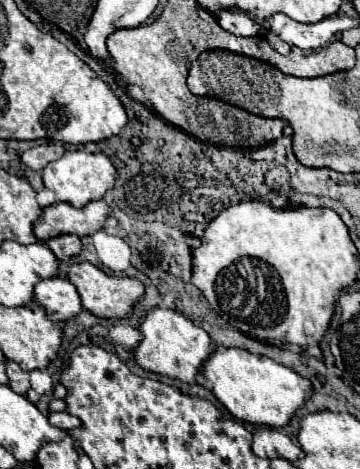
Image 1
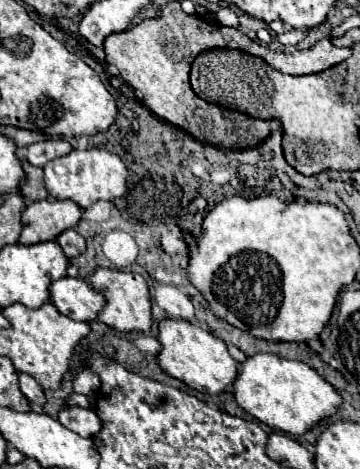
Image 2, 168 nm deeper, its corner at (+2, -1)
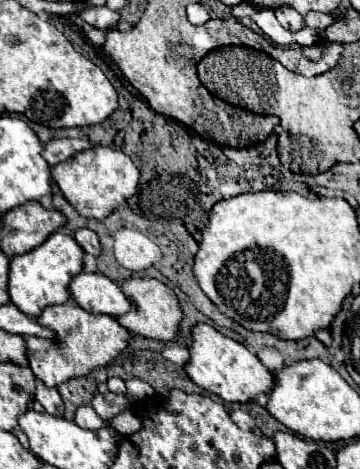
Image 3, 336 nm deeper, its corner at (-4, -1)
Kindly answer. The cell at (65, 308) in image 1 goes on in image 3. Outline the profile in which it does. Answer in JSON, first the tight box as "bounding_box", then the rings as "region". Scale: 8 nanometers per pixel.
{"bounding_box":[70,272,130,316],"region":[[[80,272],[70,282],[70,296],[86,312],[98,312],[108,316],[120,316],[130,310],[128,298],[122,294],[120,286],[106,276],[94,272]]]}

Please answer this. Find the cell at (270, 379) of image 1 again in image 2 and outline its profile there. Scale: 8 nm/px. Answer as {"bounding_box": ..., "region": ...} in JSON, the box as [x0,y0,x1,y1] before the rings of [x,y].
{"bounding_box":[234,354,342,436],"region":[[[256,354],[246,358],[234,380],[234,396],[236,402],[262,424],[292,436],[306,434],[318,426],[320,420],[336,414],[342,404],[340,392],[314,368],[276,354]]]}

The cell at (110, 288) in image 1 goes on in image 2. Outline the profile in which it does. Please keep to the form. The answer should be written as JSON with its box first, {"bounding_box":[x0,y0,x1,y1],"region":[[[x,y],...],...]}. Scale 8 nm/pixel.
{"bounding_box":[88,268,152,334],"region":[[[96,268],[96,272],[88,278],[88,282],[106,296],[108,304],[98,314],[98,320],[106,326],[112,326],[120,332],[144,332],[148,334],[152,330],[152,302],[150,292],[144,276],[136,272],[122,272],[122,270],[110,270],[110,268]]]}

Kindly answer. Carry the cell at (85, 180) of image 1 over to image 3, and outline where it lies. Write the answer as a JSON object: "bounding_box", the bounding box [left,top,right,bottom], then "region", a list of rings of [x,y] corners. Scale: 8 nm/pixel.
{"bounding_box":[52,146,140,220],"region":[[[92,146],[86,152],[80,152],[52,168],[52,178],[60,186],[64,198],[76,208],[78,214],[86,218],[102,220],[106,218],[118,204],[126,202],[138,188],[140,172],[134,162],[120,150],[112,150],[106,146]]]}

